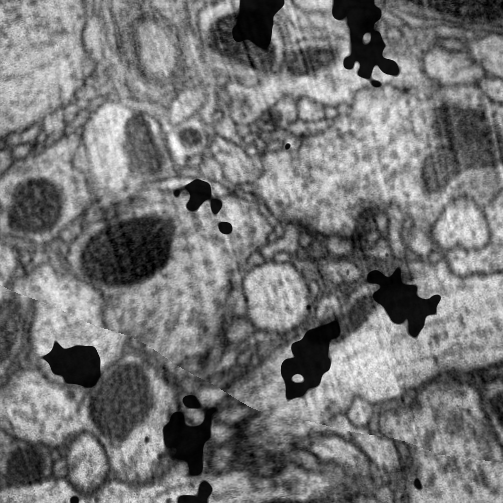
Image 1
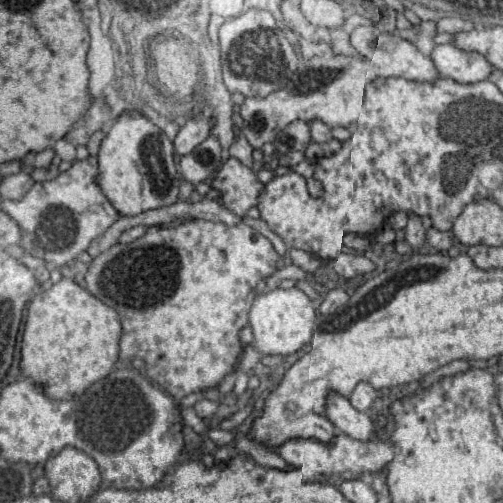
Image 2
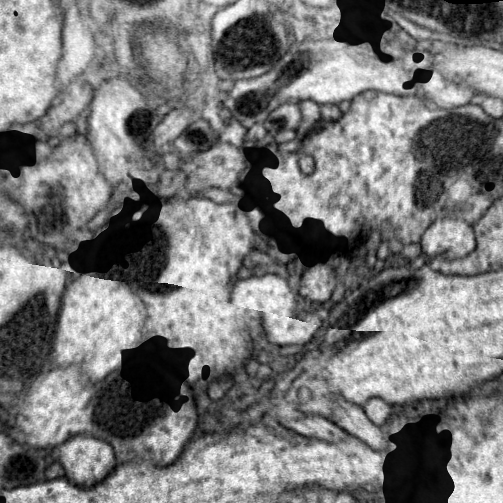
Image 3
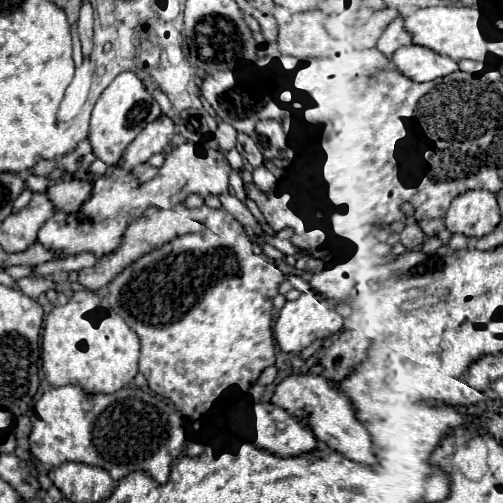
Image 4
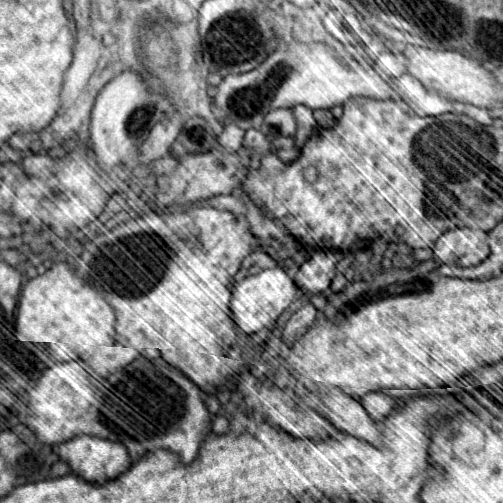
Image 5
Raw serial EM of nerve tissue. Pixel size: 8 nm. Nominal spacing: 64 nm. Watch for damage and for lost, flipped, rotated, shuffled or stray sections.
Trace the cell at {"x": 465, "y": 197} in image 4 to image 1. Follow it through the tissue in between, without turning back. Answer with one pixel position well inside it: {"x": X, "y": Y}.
{"x": 462, "y": 224}

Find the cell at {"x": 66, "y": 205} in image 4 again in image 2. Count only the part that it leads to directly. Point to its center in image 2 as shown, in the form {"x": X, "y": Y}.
{"x": 49, "y": 173}

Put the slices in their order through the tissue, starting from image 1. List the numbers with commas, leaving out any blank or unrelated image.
1, 2, 3, 5, 4

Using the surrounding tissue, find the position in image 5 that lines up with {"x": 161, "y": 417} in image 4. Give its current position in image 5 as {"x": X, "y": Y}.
{"x": 179, "y": 392}

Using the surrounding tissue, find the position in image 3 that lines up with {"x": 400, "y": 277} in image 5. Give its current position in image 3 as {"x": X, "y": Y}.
{"x": 394, "y": 278}

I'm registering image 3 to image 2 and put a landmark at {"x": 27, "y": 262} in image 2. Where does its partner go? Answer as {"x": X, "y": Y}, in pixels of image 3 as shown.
{"x": 28, "y": 245}

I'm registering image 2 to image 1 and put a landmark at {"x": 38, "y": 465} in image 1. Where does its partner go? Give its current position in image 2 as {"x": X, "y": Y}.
{"x": 18, "y": 483}

